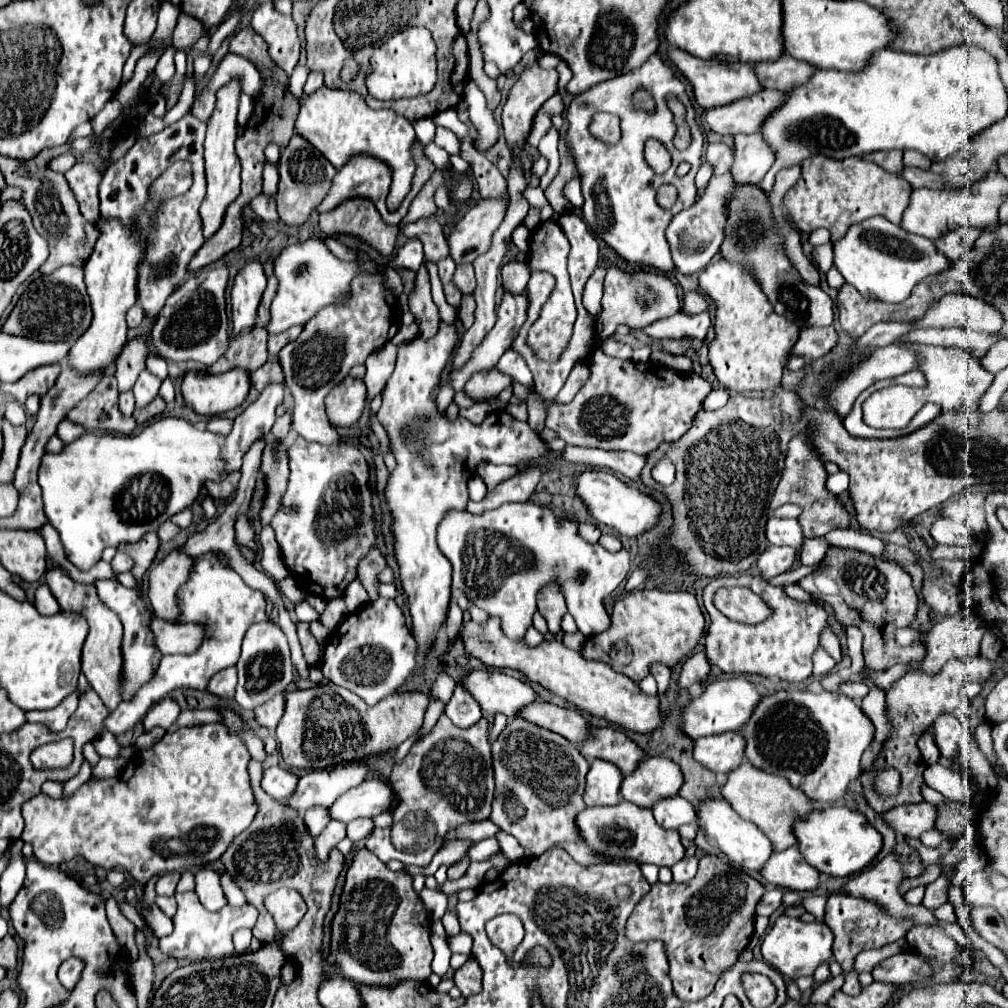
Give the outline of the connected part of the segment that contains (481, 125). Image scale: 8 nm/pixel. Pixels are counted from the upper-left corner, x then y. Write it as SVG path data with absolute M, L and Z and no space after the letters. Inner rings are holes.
M470 79L466 85L466 97L464 101L468 103L468 113L470 113L470 123L476 129L476 141L474 147L480 153L488 153L492 151L492 147L498 143L498 131L500 125L494 119L494 111L490 111L486 107L486 99L482 95L482 91L474 85L474 81Z

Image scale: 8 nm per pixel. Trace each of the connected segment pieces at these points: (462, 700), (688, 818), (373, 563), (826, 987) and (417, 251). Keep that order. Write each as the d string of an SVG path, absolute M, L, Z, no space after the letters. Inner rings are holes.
M458 687L454 689L454 695L446 705L444 713L458 727L470 727L472 723L482 719L482 709L478 707L478 703L464 689L458 689Z
M680 795L666 797L666 799L658 801L658 805L652 807L652 813L654 813L656 823L664 829L678 829L684 823L696 821L696 813L694 813L692 803Z
M374 547L370 551L370 555L366 555L358 566L358 579L363 586L368 587L368 595L370 595L370 601L379 599L378 587L381 582L377 579L378 573L386 567L386 561L382 557L382 553Z
M841 973L838 977L830 979L830 981L824 981L820 987L814 988L812 995L810 995L810 1001L814 1001L814 1003L828 1003L828 999L832 997L832 993L841 989L844 979L845 974Z
M410 239L406 245L398 247L392 257L394 257L394 259L388 261L388 267L390 267L390 269L394 269L394 271L398 271L398 269L416 271L418 265L424 261L422 243L416 241L416 239Z

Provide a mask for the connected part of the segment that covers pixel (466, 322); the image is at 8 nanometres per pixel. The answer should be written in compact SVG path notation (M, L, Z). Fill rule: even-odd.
M464 295L462 297L462 303L458 307L458 317L460 317L464 329L470 329L470 325L474 323L474 309L476 309L474 297L472 295Z

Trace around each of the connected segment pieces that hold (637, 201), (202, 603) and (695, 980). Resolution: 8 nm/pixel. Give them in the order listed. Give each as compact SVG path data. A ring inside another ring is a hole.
M652 55L642 67L638 67L630 73L624 73L624 75L618 75L610 81L600 83L598 87L592 87L592 89L576 95L566 109L566 117L568 117L566 145L570 149L574 163L578 165L576 169L580 173L582 195L584 195L582 217L584 217L586 225L592 229L592 233L598 239L602 239L608 247L612 247L624 263L634 265L634 267L636 265L640 265L640 267L650 265L652 269L656 269L660 273L672 271L674 263L670 261L670 249L666 245L664 229L670 223L670 217L674 217L674 213L688 209L696 201L694 175L696 175L698 167L702 165L702 147L704 147L704 139L702 139L700 127L696 123L694 107L690 105L684 83L678 79L674 67L664 63L658 55ZM640 85L644 85L650 91L650 95L654 97L656 113L646 113L646 111L638 111L632 107L630 95ZM666 95L674 95L686 105L688 127L692 133L692 143L686 151L678 151L672 143L678 127L674 123L674 115L668 107ZM598 111L608 111L608 113L614 113L620 117L622 137L616 145L608 145L590 133L588 127L592 123L592 117ZM646 139L658 139L672 155L672 165L666 173L658 175L646 163L646 159L644 159ZM684 159L692 165L692 169L688 171L688 175L678 177L676 167ZM662 183L672 183L676 189L680 187L678 201L674 203L672 209L664 209L656 203L656 191ZM690 187L694 187L694 189L690 189Z
M204 553L196 557L194 571L190 573L190 581L180 589L180 607L182 607L182 615L180 615L182 623L196 621L206 627L206 639L202 647L192 655L162 657L156 677L152 677L152 681L146 683L142 691L136 693L134 701L118 705L105 719L104 729L110 731L112 735L122 735L128 729L132 729L146 715L146 711L172 689L192 687L192 689L204 691L214 673L238 663L240 645L242 645L242 637L246 629L252 623L266 619L264 595L248 587L242 581L242 577L236 571L232 571L228 565L220 565L214 553Z
M704 855L698 863L698 873L688 883L654 883L652 889L634 907L626 935L630 941L662 941L670 963L670 979L680 1001L700 1001L712 993L714 981L740 957L754 933L754 905L762 897L764 887L752 879L744 869L724 863L716 855Z

